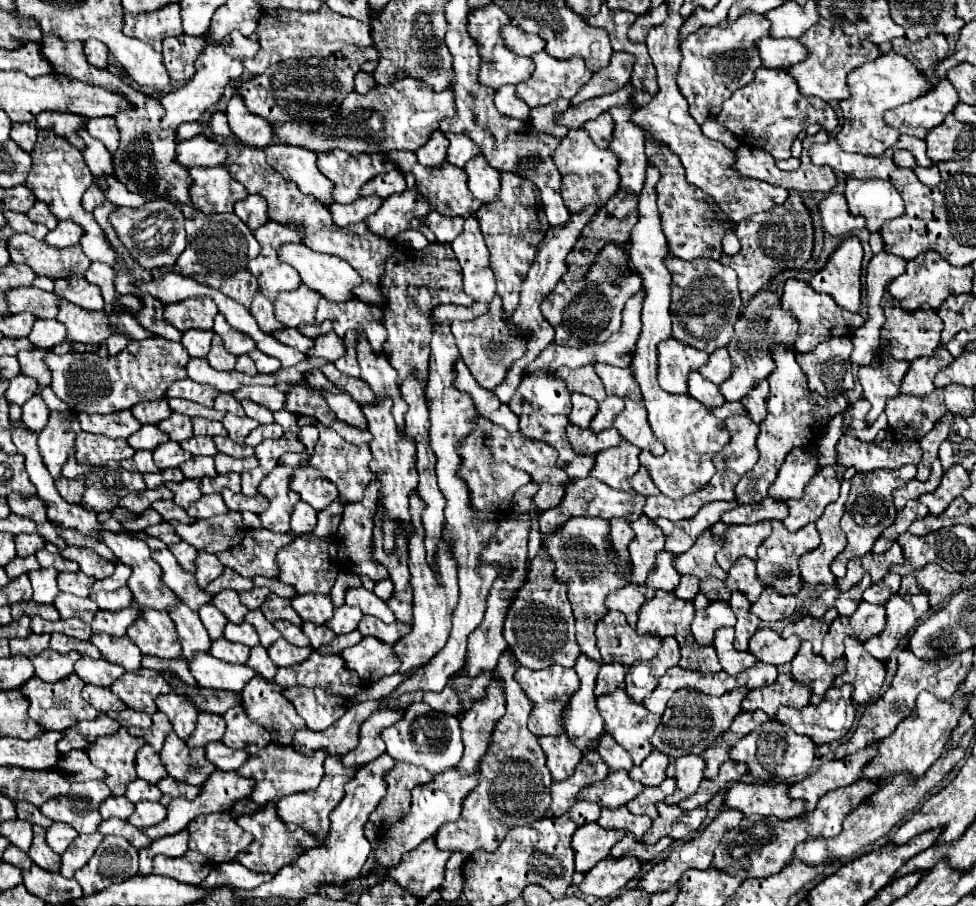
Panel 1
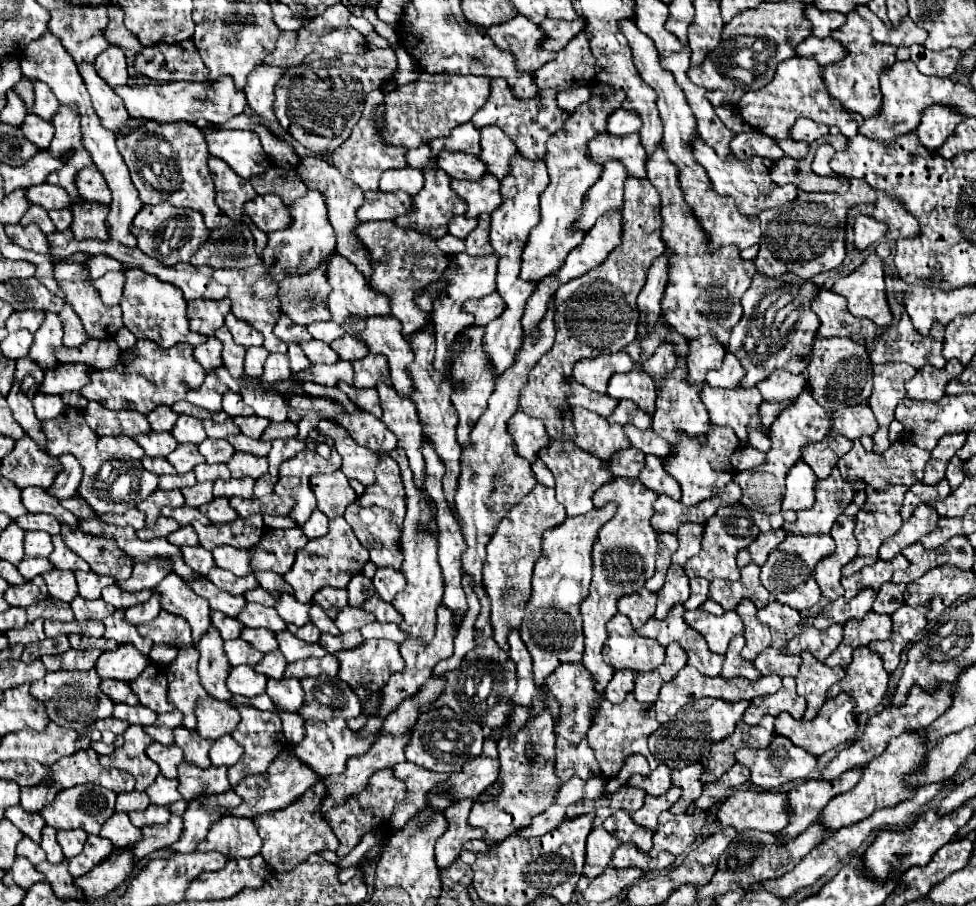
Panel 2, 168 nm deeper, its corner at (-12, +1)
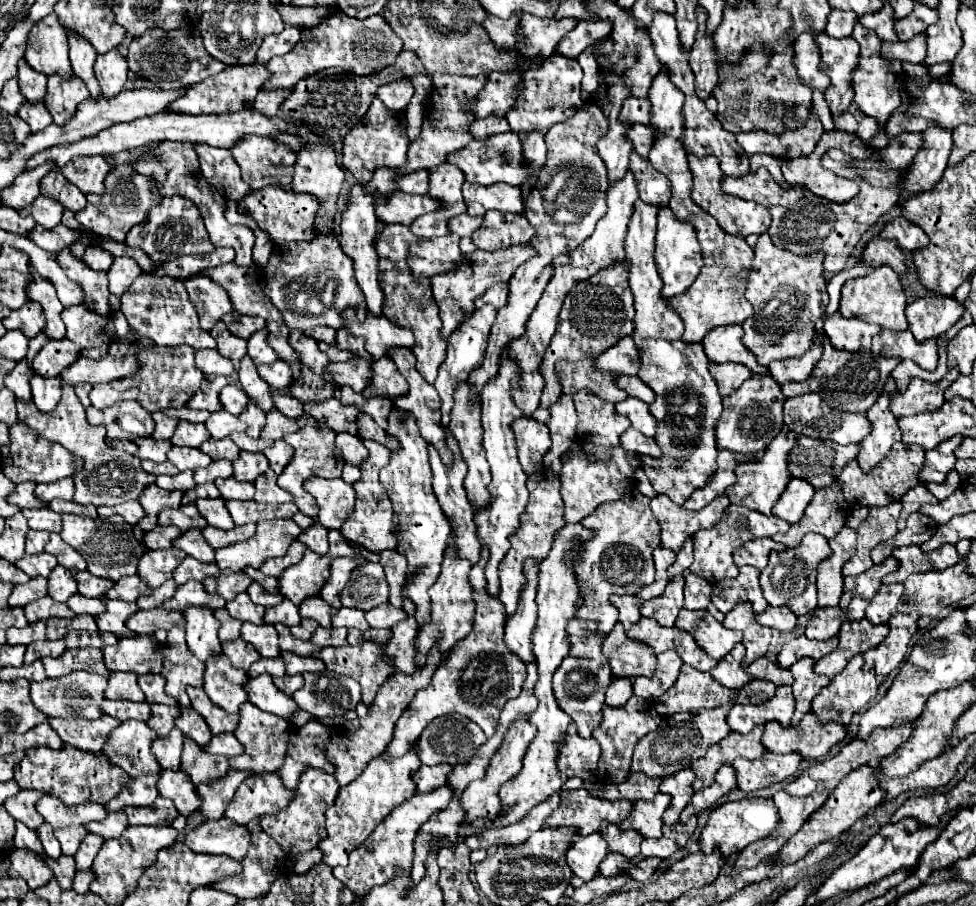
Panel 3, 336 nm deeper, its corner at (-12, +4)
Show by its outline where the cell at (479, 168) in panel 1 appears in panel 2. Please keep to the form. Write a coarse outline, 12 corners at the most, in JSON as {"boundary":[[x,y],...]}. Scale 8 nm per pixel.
{"boundary":[[483,127],[479,159],[497,179],[509,175],[515,143]]}

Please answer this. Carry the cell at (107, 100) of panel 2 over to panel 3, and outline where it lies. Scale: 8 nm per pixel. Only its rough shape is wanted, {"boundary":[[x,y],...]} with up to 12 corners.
{"boundary":[[77,32],[69,36],[75,76],[87,84],[91,98],[101,88],[93,74],[97,52]]}

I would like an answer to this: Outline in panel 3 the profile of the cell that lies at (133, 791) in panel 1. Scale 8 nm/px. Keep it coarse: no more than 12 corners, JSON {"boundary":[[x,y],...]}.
{"boundary":[[163,770],[159,794],[175,802],[181,816],[201,806],[183,770]]}

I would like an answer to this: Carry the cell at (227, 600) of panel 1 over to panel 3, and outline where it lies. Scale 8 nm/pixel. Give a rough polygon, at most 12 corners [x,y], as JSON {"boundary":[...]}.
{"boundary":[[201,582],[179,586],[163,608],[183,612],[189,606],[209,610],[225,606],[217,594],[205,592]]}

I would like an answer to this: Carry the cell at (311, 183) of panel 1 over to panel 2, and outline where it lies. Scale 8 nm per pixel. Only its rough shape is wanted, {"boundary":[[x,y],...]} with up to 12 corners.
{"boundary":[[303,155],[299,179],[325,195],[337,253],[371,275],[353,235],[363,191],[317,155]]}

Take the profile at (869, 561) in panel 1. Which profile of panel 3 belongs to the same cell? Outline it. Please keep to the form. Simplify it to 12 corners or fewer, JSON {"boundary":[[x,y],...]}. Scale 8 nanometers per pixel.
{"boundary":[[889,556],[867,572],[849,576],[851,592],[871,600],[881,578],[897,570],[897,560]]}

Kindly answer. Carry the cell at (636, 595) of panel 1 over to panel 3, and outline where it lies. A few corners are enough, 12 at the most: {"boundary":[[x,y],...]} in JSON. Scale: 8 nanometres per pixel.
{"boundary":[[611,596],[625,630],[641,618],[637,596]]}

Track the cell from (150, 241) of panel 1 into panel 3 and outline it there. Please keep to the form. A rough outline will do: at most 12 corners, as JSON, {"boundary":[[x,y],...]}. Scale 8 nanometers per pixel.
{"boundary":[[163,198],[127,232],[155,264],[215,250],[199,210]]}

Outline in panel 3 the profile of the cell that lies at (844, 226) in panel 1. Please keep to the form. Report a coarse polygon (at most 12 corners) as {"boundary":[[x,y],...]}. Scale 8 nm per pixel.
{"boundary":[[873,238],[863,246],[871,268],[907,270],[905,254],[895,240]]}

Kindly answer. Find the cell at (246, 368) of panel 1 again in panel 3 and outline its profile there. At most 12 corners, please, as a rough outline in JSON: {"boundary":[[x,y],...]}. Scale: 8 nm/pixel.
{"boundary":[[267,328],[251,336],[247,352],[257,366],[279,358],[267,344]]}

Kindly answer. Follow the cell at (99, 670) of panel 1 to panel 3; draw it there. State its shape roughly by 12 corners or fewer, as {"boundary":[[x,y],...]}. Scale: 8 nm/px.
{"boundary":[[151,636],[103,648],[113,672],[161,672],[163,650]]}

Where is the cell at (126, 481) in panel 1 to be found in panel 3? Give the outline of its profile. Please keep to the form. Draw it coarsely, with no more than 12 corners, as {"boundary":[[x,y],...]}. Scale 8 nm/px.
{"boundary":[[63,382],[49,414],[17,400],[29,428],[85,460],[73,502],[137,500],[155,476],[137,456],[105,444]]}

